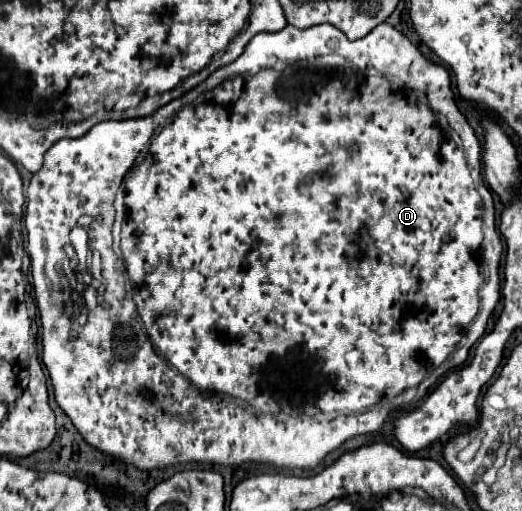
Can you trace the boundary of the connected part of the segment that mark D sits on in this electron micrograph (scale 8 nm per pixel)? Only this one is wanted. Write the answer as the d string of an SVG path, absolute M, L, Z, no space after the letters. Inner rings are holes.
M384 22L384 24L378 24L378 26L376 26L376 28L374 28L374 30L372 30L372 32L370 32L370 34L366 34L366 36L364 36L364 38L360 38L360 40L354 40L354 42L352 42L352 40L348 40L348 38L346 38L346 36L344 36L344 34L342 34L342 32L340 32L340 30L338 30L338 28L336 28L336 26L332 26L332 24L320 24L320 26L310 26L310 28L306 28L306 30L300 30L300 28L296 28L296 26L286 26L286 28L284 28L284 30L280 30L280 32L272 32L272 34L256 34L256 36L254 36L254 38L252 38L252 40L250 40L250 42L248 42L248 48L244 48L244 54L242 54L242 56L240 56L240 60L236 60L236 64L228 64L228 68L220 68L220 72L214 72L214 74L212 74L212 76L210 76L210 78L208 78L208 80L206 80L206 82L202 82L202 84L200 84L200 86L196 86L196 88L194 88L194 90L190 90L190 92L188 92L188 94L184 94L184 96L182 96L182 98L178 98L178 100L172 100L172 102L170 102L170 104L166 104L166 106L162 106L162 108L158 108L158 110L156 110L156 112L154 112L154 114L150 114L150 116L142 116L142 118L130 118L130 120L120 120L120 122L104 122L104 124L96 124L96 126L92 126L92 128L90 128L90 130L88 130L88 134L84 134L84 136L82 136L82 138L80 138L80 140L60 140L60 142L56 142L56 144L54 144L54 146L52 146L52 148L50 148L50 150L48 150L48 152L46 152L46 156L44 156L44 166L42 166L42 170L40 170L40 172L36 172L36 174L34 174L34 176L32 176L32 180L30 180L30 186L28 186L28 194L26 194L26 198L28 198L28 202L26 202L26 213L25 213L25 215L24 215L24 224L26 224L26 230L28 230L28 254L30 254L30 262L32 262L32 282L34 282L34 294L36 294L36 302L38 302L38 310L40 310L40 322L42 322L42 358L44 358L44 364L46 364L46 368L48 368L48 374L50 374L50 378L52 378L52 386L54 386L54 394L56 394L56 402L58 402L58 406L60 406L60 408L62 408L62 410L64 410L64 412L66 412L66 414L68 414L68 416L70 416L70 420L72 420L72 422L74 422L74 426L76 426L76 428L78 428L78 430L80 430L80 434L82 434L82 436L84 436L84 440L86 440L86 442L88 442L88 444L92 444L92 446L94 446L94 448L98 448L98 450L102 450L102 452L106 452L106 454L110 454L110 456L116 456L116 458L120 458L120 460L126 460L126 462L132 462L132 464L134 464L134 466L138 466L138 468L142 468L142 470L152 470L152 468L160 468L160 466L168 466L168 464L176 464L176 462L210 462L210 464L232 464L232 466L240 466L240 464L244 464L244 462L256 462L256 460L258 460L258 462L270 462L270 464L276 464L276 466L288 466L288 468L314 468L314 466L316 466L316 464L318 464L318 462L320 462L320 460L322 460L322 458L324 458L324 456L326 456L326 454L328 454L328 452L330 452L330 450L334 450L334 448L338 448L338 446L340 446L340 444L344 444L344 442L346 442L346 440L348 440L348 438L352 438L352 436L358 436L358 434L368 434L368 432L374 432L374 430L378 430L378 428L380 428L380 426L382 426L382 424L384 424L384 420L386 420L386 416L389 416L389 414L390 414L390 413L391 413L391 412L392 412L392 411L394 411L394 410L396 410L396 411L404 411L404 410L407 410L407 409L408 409L408 408L409 408L409 407L410 407L410 406L411 406L411 405L412 405L412 407L413 407L413 406L415 406L415 404L416 404L416 400L420 400L420 398L422 398L422 396L424 396L424 394L426 394L426 390L428 390L428 388L432 388L432 386L434 386L434 384L436 384L436 380L438 380L438 378L440 378L440 376L442 376L442 374L444 374L444 372L446 372L446 370L450 370L450 368L456 368L456 366L460 366L460 364L464 364L464 360L466 360L466 358L468 358L468 352L470 352L470 348L472 348L472 344L474 344L474 342L476 342L476 340L478 340L478 338L480 338L480 336L482 336L482 334L484 334L484 330L486 330L486 320L488 320L488 316L490 316L490 314L492 314L492 310L494 310L494 306L496 306L496 304L498 304L498 298L500 298L500 276L498 276L498 266L500 266L500 258L502 258L502 242L500 242L500 234L498 234L498 230L496 230L496 222L494 222L494 204L492 204L492 192L490 192L490 190L488 190L488 188L486 188L486 184L484 184L484 180L482 180L482 164L480 164L480 142L478 142L478 138L476 138L476 134L474 134L474 130L472 130L472 128L470 128L470 124L468 124L468 122L466 122L466 118L464 118L464 116L462 116L462 112L460 112L460 110L458 110L458 106L456 106L456 100L454 100L454 92L452 92L452 88L450 88L450 74L448 74L448 70L446 70L446 68L444 68L444 66L438 66L438 64L434 64L434 62L432 62L432 60L428 60L428 58L426 58L426 56L424 56L424 54L422 54L422 52L420 52L420 50L418 50L418 48L416 48L416 46L414 46L414 44L412 44L412 42L410 42L410 40L408 40L408 38L406 38L406 36L404 36L404 34L402 34L402 32L398 32L398 30L396 30L396 28L392 28L392 26L390 26L390 24L386 24L386 22ZM304 61L305 61L305 68L300 68L300 66L296 66L296 65L297 65L297 64L299 64L299 63L302 63L302 62L304 62ZM136 156L138 156L138 164L136 164L136 166L134 166L134 170L132 170L132 172L130 172L130 174L128 174L128 180L126 180L126 188L124 188L124 204L126 204L126 220L124 220L124 226L122 226L122 242L120 242L120 244L122 244L122 252L124 252L124 262L126 262L126 272L128 272L128 278L130 278L130 282L132 282L132 288L134 288L134 290L132 290L132 292L134 292L134 300L136 300L136 306L138 306L138 314L140 314L140 318L142 318L142 320L144 320L144 326L146 326L146 330L148 330L148 334L146 334L146 332L144 332L144 326L142 326L142 324L140 324L140 320L138 320L138 316L136 316L136 312L134 312L134 314L132 314L132 316L124 316L124 312L122 312L122 310L124 310L124 298L126 298L126 272L124 272L124 262L122 262L122 260L120 260L120 258L118 258L118 256L116 256L116 254L110 254L110 252L112 252L112 250L110 250L110 246L104 246L104 256L102 256L102 278L104 278L104 280L102 280L102 286L100 286L100 290L98 290L98 292L96 292L96 298L98 298L98 306L96 306L96 310L98 310L98 312L88 312L88 310L86 310L86 308L82 308L82 306L74 306L74 300L72 300L72 298L74 298L74 296L72 296L72 294L68 294L68 292L72 292L72 284L68 284L68 276L66 276L66 274L68 274L68 269L71 269L71 268L70 268L70 265L69 265L69 260L68 260L68 259L67 259L67 257L66 257L66 255L65 255L65 253L64 253L64 246L66 246L66 244L68 244L68 234L70 234L70 230L72 230L72 228L74 228L74 226L76 226L76 222L78 222L78 218L80 218L80 216L82 216L82 214L90 214L90 216L92 216L92 226L90 226L90 228L92 228L92 232L94 232L94 236L96 236L96 244L112 244L112 224L114 224L114 196L116 196L116 190L118 190L118 188L120 188L120 184L122 184L122 178L124 178L124 176L126 176L126 172L128 172L128 170L130 170L130 166L132 166L132 164L134 164L134 160L136 160ZM300 244L304 244L304 268L302 268L302 266L300 266ZM66 314L68 314L68 316L70 316L70 318L72 318L72 328L74 328L74 330L76 330L76 332L78 332L78 334L70 334L70 326L66 326L66 324L70 324L70 320L68 320L68 316L66 316ZM148 336L150 336L150 340L152 340L152 342L154 342L154 344L156 344L156 348L158 348L158 352L160 352L160 354L162 354L162 356L164 356L164 358L166 358L166 360L168 360L168 362L170 362L170 364L172 364L172 366L174 366L174 368L172 368L172 366L170 366L170 364L168 364L168 362L166 362L166 360L164 360L164 358L162 358L162 356L158 356L158 354L156 354L156 350L154 350L154 346L152 346L152 342L150 342L150 340L148 340ZM282 394L292 394L292 396L294 396L294 394L310 394L310 398L308 398L308 402L312 402L312 404L314 404L314 402L316 402L316 404L320 404L320 408L322 408L322 412L324 412L324 416L322 416L322 414L316 414L316 416L308 416L308 414L304 414L304 412L300 412L300 414L294 414L294 412L292 412L292 410L286 410L286 408L282 408ZM402 396L406 396L406 399L405 399L405 400L406 400L406 405L405 405L405 406L403 406L403 401L402 401L402 403L399 403L399 404L398 404L398 403L394 403L394 402L398 402L398 400L400 400L400 398L402 398Z

